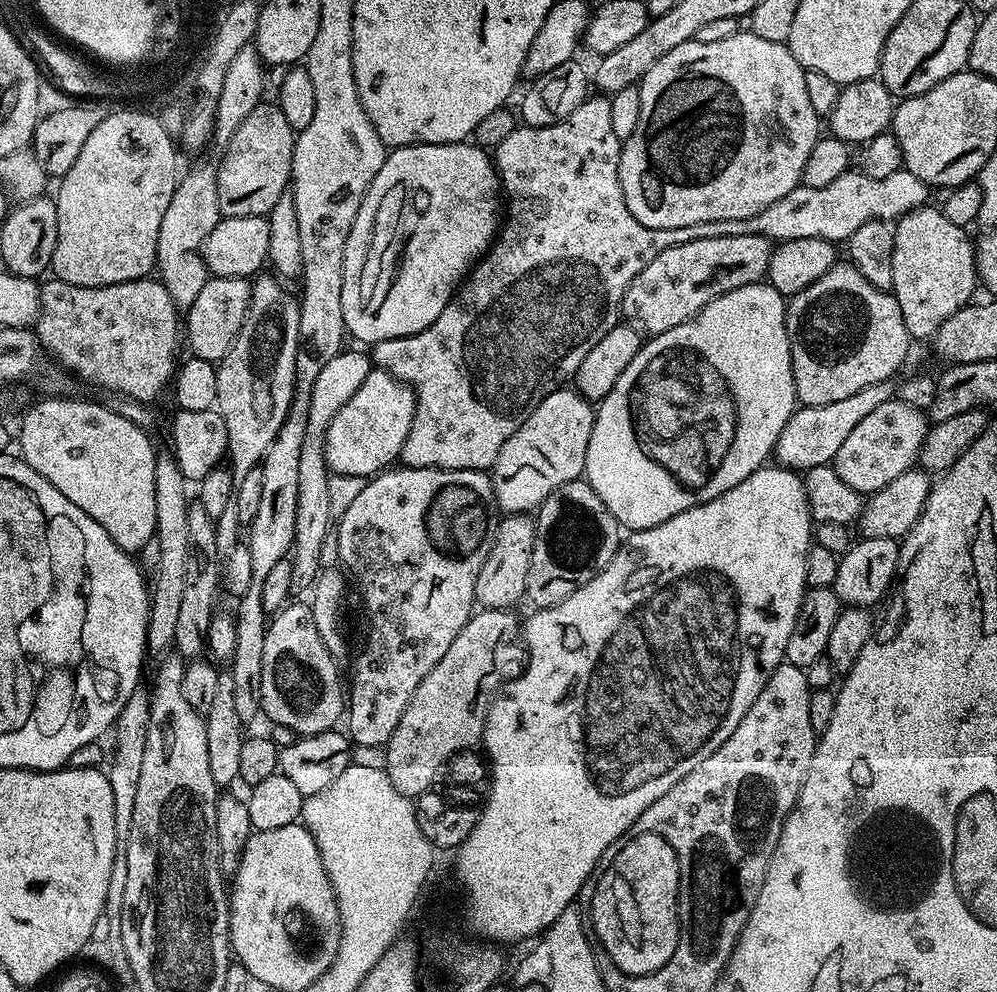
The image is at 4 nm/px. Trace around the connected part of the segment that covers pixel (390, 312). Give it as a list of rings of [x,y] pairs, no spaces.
[[[467,143],[458,144],[411,144],[405,148],[394,148],[382,162],[382,170],[368,187],[368,192],[362,198],[362,206],[358,210],[358,218],[354,218],[354,226],[350,226],[350,238],[346,238],[346,254],[342,270],[342,318],[349,337],[365,340],[368,346],[380,340],[402,338],[410,334],[418,334],[446,310],[446,306],[456,295],[462,281],[472,271],[474,265],[492,247],[501,227],[501,217],[492,220],[492,195],[487,190],[476,192],[476,184],[468,180],[468,164],[470,165],[470,148]]]

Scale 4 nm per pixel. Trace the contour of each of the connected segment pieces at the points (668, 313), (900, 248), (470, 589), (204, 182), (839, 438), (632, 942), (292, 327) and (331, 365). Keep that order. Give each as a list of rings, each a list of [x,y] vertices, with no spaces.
[[[738,234],[726,238],[698,238],[678,246],[670,246],[654,258],[626,286],[626,294],[620,303],[620,311],[625,321],[643,330],[649,337],[662,334],[666,330],[674,330],[674,326],[682,326],[690,318],[694,318],[714,298],[726,294],[730,290],[738,290],[738,286],[761,283],[768,275],[768,263],[772,257],[773,241],[758,234]]]
[[[925,206],[923,208],[916,208],[913,212],[908,212],[906,215],[901,216],[894,224],[896,230],[894,234],[894,282],[892,283],[890,291],[898,302],[898,310],[902,310],[902,322],[906,322],[906,330],[913,341],[924,339],[924,341],[927,341],[929,338],[935,336],[938,326],[942,326],[942,322],[946,322],[946,318],[950,318],[950,314],[954,314],[958,309],[966,307],[973,297],[975,297],[972,295],[978,292],[976,250],[973,237],[968,237],[967,235],[969,233],[965,231],[965,229],[954,226],[954,222],[950,222],[950,218],[946,218],[939,207],[932,207],[933,206]]]
[[[392,466],[371,477],[346,514],[338,517],[334,528],[336,556],[351,583],[356,583],[368,611],[364,641],[352,660],[352,681],[346,684],[346,732],[353,745],[377,749],[387,745],[398,718],[414,698],[414,690],[450,650],[458,630],[466,626],[474,612],[474,582],[478,582],[478,570],[490,554],[500,517],[487,471],[407,466]]]
[[[196,164],[188,173],[179,177],[174,198],[166,206],[162,226],[158,226],[158,246],[156,247],[155,275],[160,284],[166,286],[166,294],[178,310],[187,310],[194,306],[194,298],[206,286],[210,273],[202,251],[206,238],[222,218],[218,206],[218,182],[216,181],[217,165]]]
[[[895,379],[883,380],[874,386],[857,390],[855,394],[850,394],[850,398],[842,398],[842,402],[830,402],[826,406],[813,408],[797,407],[786,426],[782,426],[782,432],[778,434],[774,449],[775,463],[779,467],[793,470],[807,470],[814,466],[832,464],[850,430],[854,430],[854,426],[858,426],[858,422],[862,422],[866,414],[871,414],[876,407],[882,406],[882,402],[893,399],[897,392],[898,384]]]
[[[638,834],[616,849],[614,862],[599,873],[592,899],[592,932],[606,954],[631,976],[657,972],[680,941],[680,871],[678,858],[658,834]]]
[[[257,275],[251,281],[251,296],[244,324],[234,338],[228,353],[218,361],[216,369],[218,394],[215,411],[219,412],[226,422],[228,466],[235,483],[239,483],[264,459],[266,450],[288,416],[289,406],[292,404],[292,396],[295,392],[300,305],[295,295],[288,296],[287,290],[284,289],[287,287],[275,275],[264,275]]]
[[[350,348],[326,362],[311,387],[310,410],[307,411],[306,433],[298,460],[298,509],[295,510],[295,542],[290,553],[292,585],[295,589],[307,589],[315,583],[322,566],[321,548],[327,543],[331,528],[330,494],[328,477],[330,469],[325,462],[325,434],[334,414],[338,412],[361,388],[372,369],[367,353]]]

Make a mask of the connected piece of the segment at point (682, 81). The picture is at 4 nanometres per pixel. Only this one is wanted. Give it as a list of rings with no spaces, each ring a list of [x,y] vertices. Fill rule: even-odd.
[[[737,30],[732,36],[722,38],[722,42],[687,40],[682,42],[682,46],[674,46],[670,54],[658,58],[658,62],[650,66],[650,70],[638,84],[642,94],[638,127],[634,129],[634,134],[630,134],[630,138],[626,138],[620,145],[618,182],[622,186],[622,198],[626,198],[630,214],[634,214],[634,218],[638,218],[642,226],[651,228],[681,228],[702,222],[754,218],[754,214],[766,210],[766,206],[778,202],[778,198],[790,194],[790,190],[801,187],[806,158],[810,158],[810,150],[814,150],[816,141],[822,136],[822,117],[816,113],[814,106],[810,106],[804,73],[804,69],[788,49],[787,43],[766,42],[766,38],[758,38],[758,34],[751,30]]]

